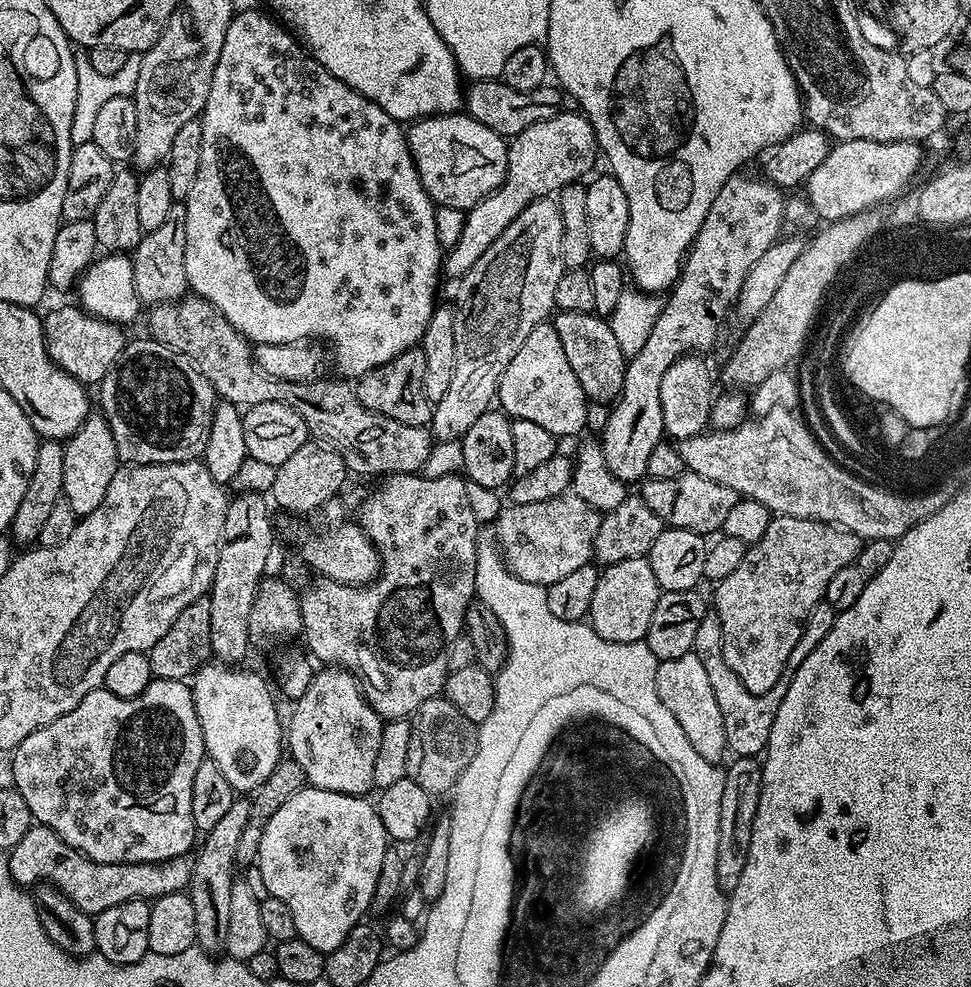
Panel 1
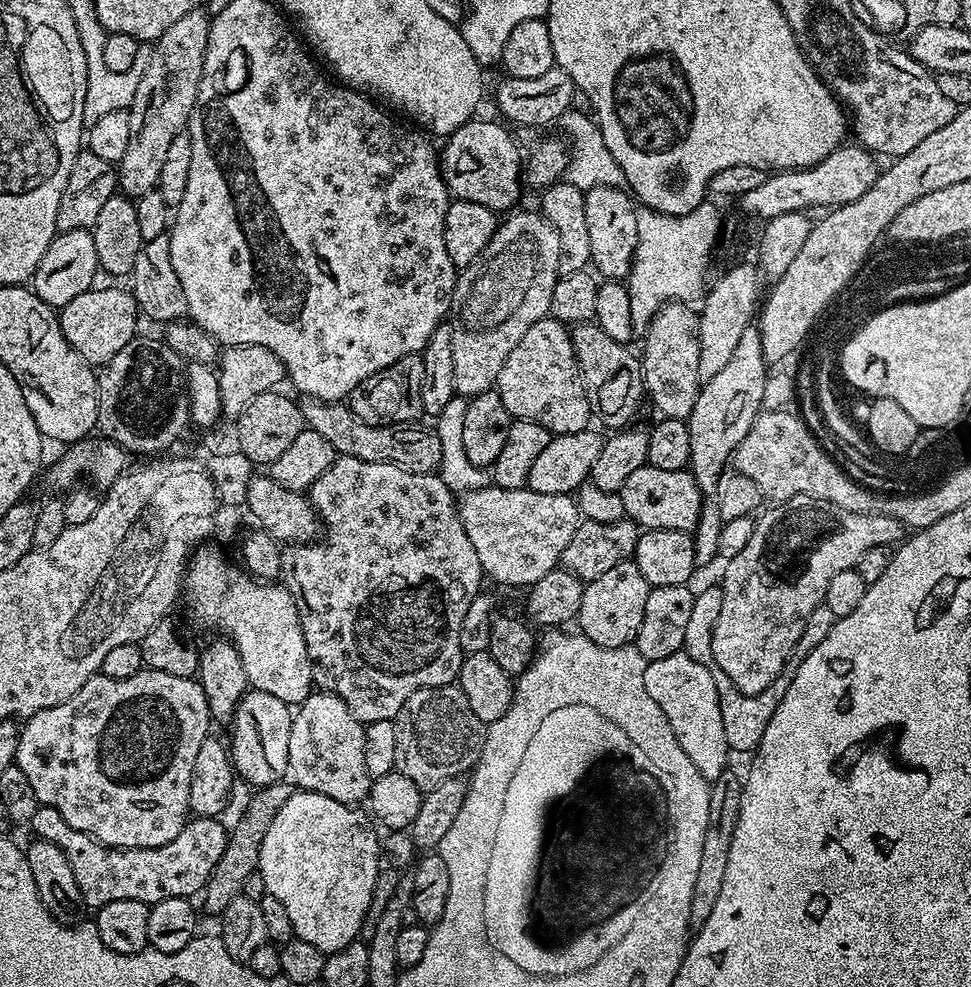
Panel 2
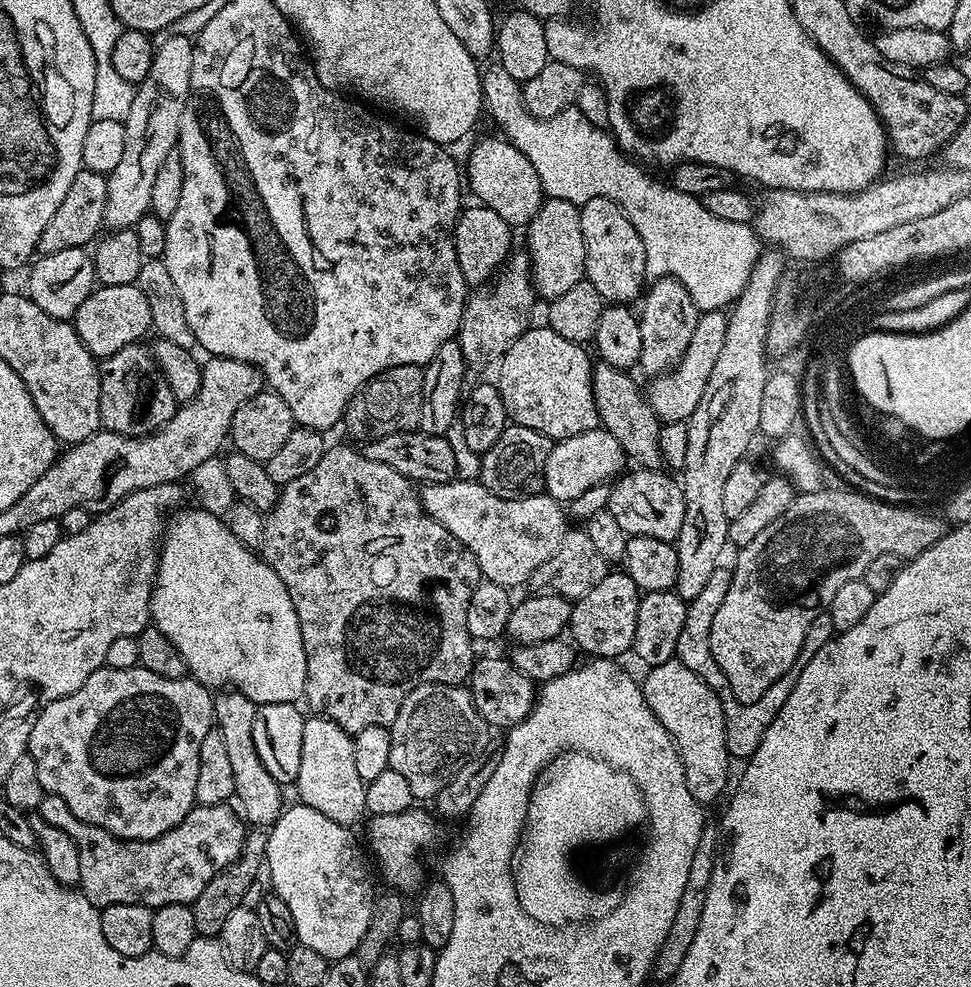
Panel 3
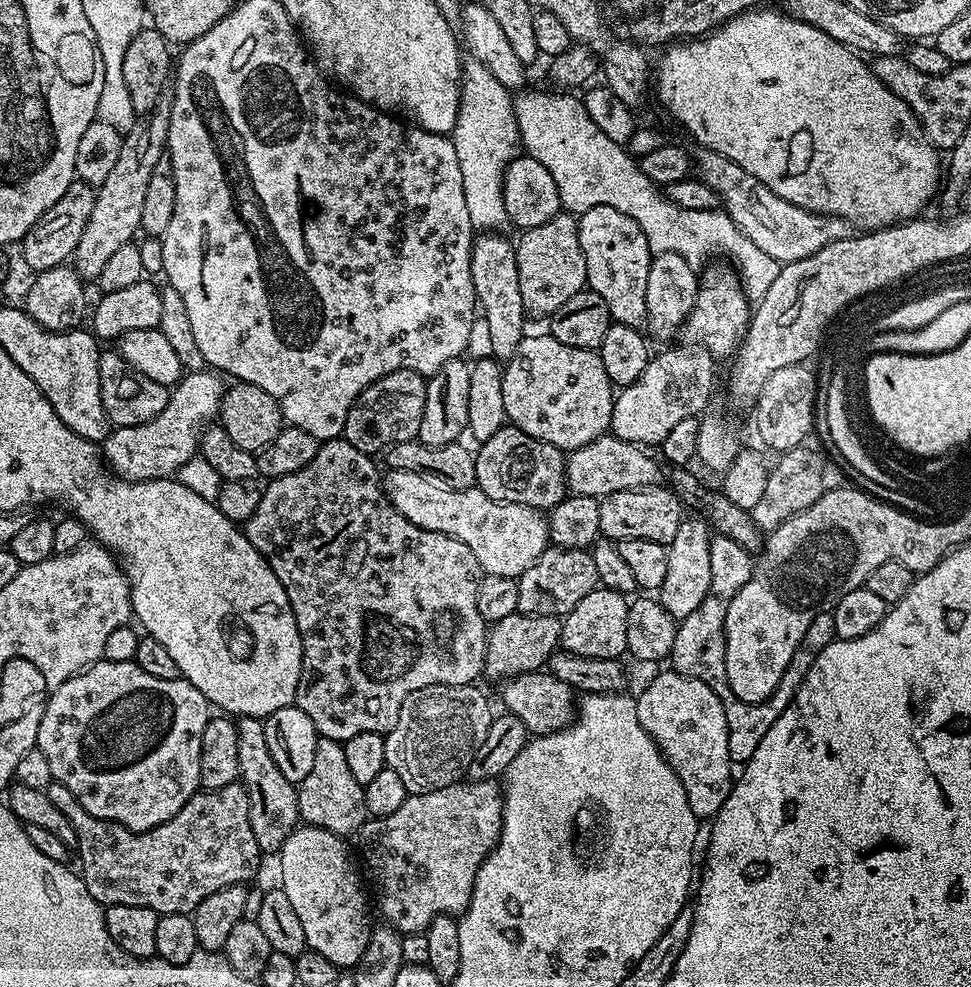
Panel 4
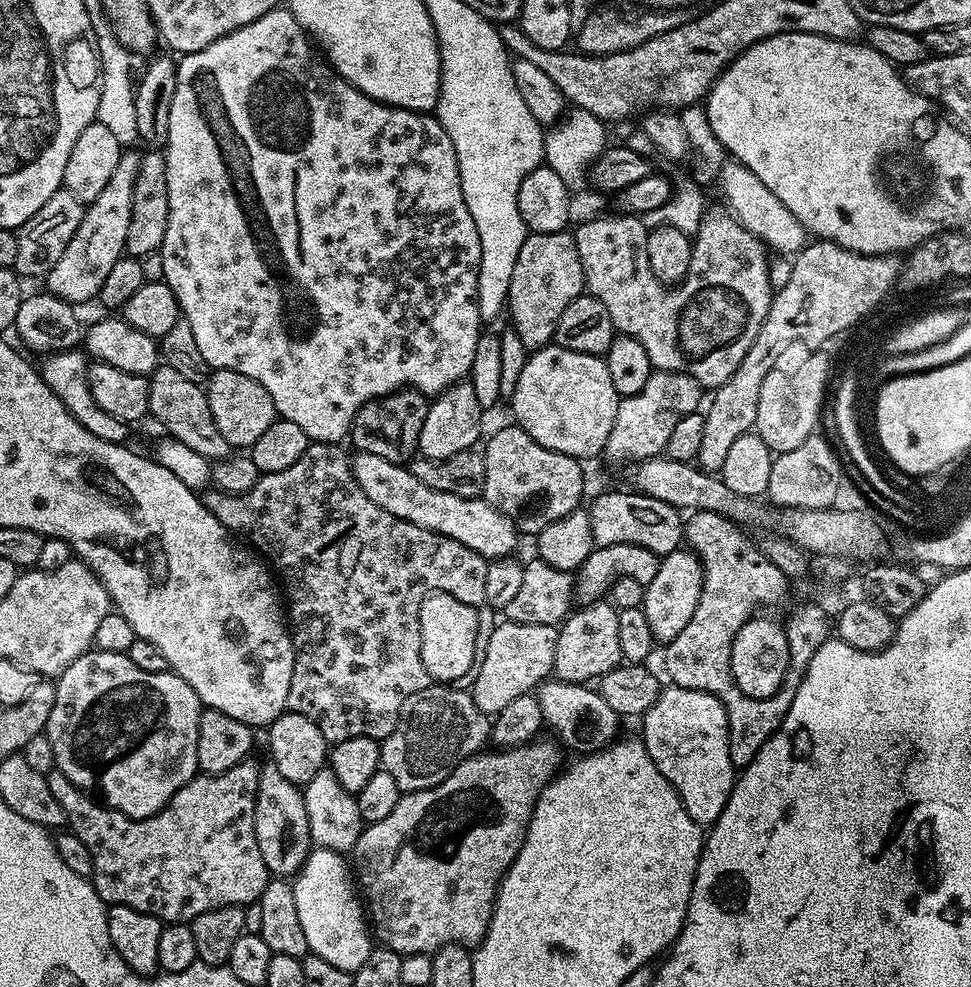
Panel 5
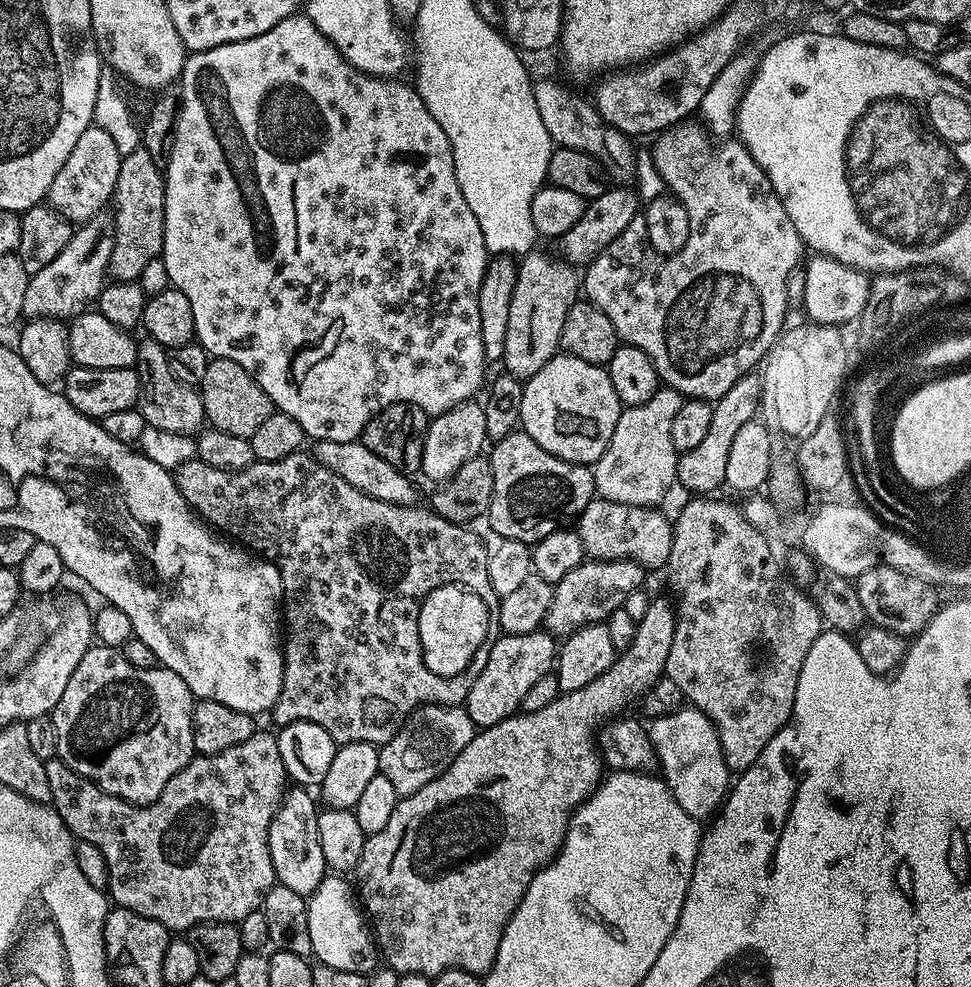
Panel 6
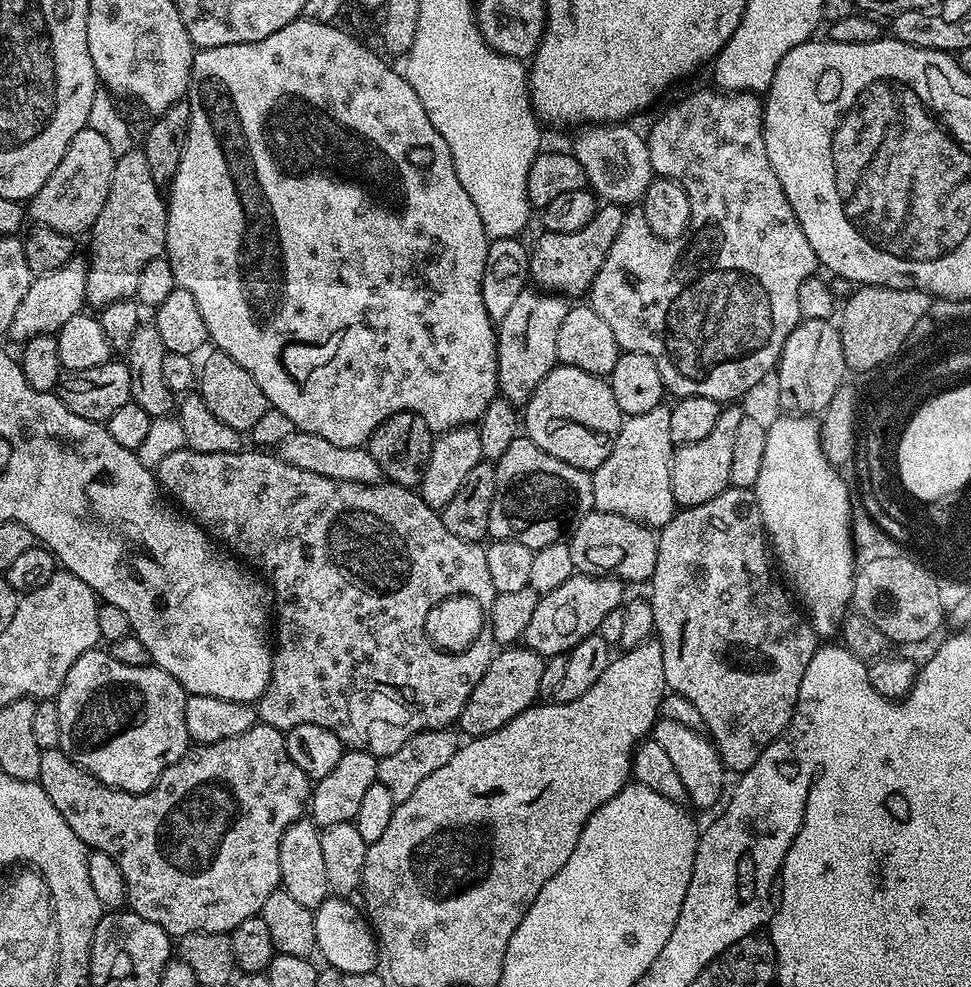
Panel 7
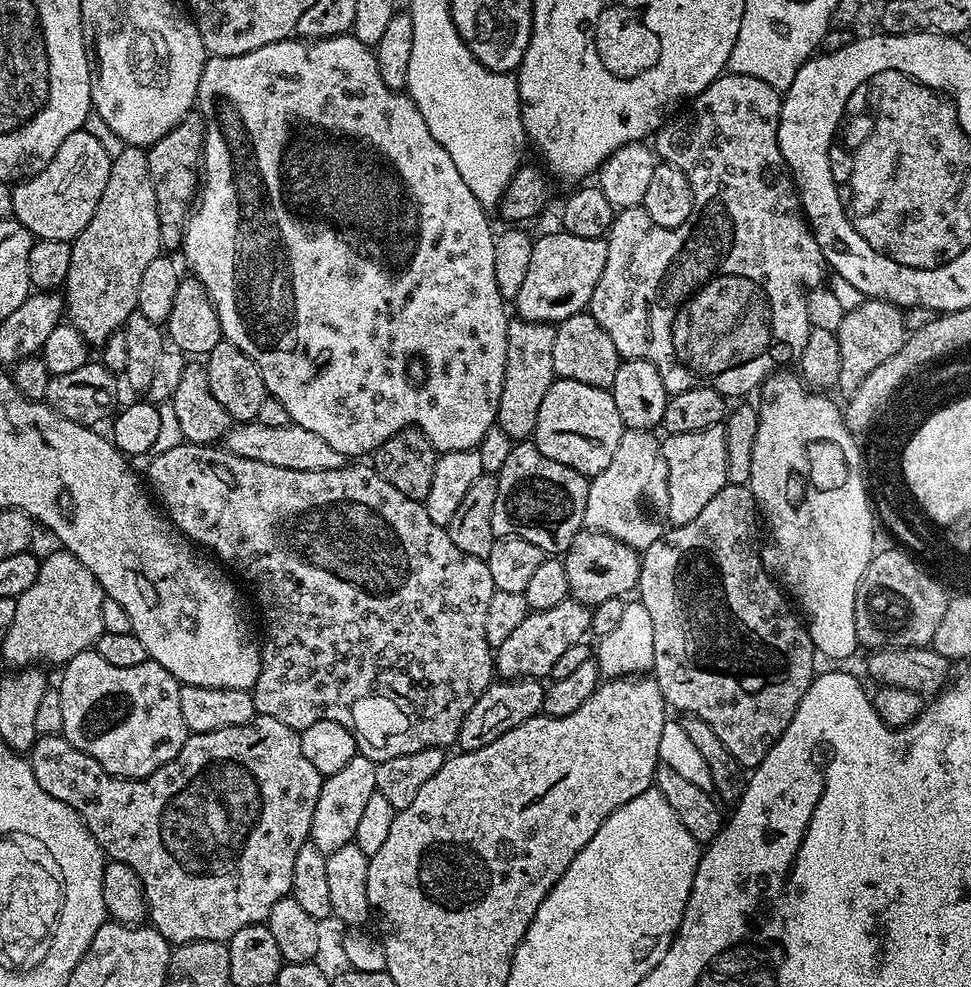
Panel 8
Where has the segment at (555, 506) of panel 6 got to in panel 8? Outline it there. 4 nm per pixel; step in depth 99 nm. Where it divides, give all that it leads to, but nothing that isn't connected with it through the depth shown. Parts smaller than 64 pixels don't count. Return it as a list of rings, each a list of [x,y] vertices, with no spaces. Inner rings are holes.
[[[513,443],[496,481],[498,498],[494,498],[492,525],[498,538],[526,538],[526,542],[534,542],[546,554],[563,554],[585,527],[589,477],[570,470],[570,466],[562,466],[562,462],[554,462],[554,458],[546,458],[535,443]]]

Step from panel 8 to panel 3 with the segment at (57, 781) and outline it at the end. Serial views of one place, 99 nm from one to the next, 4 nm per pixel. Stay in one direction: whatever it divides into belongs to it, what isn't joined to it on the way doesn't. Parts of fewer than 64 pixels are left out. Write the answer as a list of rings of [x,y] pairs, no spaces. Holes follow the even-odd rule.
[[[46,794],[38,814],[74,838],[82,866],[79,891],[99,909],[115,904],[141,904],[153,910],[175,904],[190,906],[214,874],[239,858],[246,835],[245,821],[228,804],[196,804],[178,826],[153,840],[121,840],[102,826],[79,820],[57,796]]]

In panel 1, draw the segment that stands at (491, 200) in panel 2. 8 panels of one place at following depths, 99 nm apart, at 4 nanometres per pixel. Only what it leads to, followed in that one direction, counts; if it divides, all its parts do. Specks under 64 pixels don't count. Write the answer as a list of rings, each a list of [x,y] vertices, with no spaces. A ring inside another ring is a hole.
[[[467,114],[450,116],[430,116],[426,120],[415,121],[407,129],[408,149],[412,161],[420,175],[426,194],[437,206],[454,206],[465,210],[473,208],[479,200],[486,198],[506,178],[508,144],[505,137],[499,136],[490,126],[482,126],[474,117]]]

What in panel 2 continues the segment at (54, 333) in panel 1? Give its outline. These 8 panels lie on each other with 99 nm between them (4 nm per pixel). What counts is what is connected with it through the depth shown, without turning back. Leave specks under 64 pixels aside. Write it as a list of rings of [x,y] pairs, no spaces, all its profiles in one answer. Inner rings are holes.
[[[93,286],[78,294],[74,302],[59,309],[60,329],[66,336],[66,342],[75,352],[93,366],[103,366],[122,350],[122,346],[133,343],[136,336],[136,316],[138,309],[131,291],[120,288],[100,288]]]

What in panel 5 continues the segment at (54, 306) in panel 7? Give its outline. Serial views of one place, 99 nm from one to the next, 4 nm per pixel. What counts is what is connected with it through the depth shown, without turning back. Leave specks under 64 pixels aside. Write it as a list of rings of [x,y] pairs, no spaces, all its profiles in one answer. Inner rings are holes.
[[[136,150],[121,151],[113,176],[106,182],[102,194],[85,207],[82,222],[78,222],[78,230],[74,230],[74,238],[70,238],[62,258],[58,258],[48,272],[47,291],[67,304],[81,306],[87,300],[95,301],[107,274],[125,255],[126,233],[130,231],[130,210],[134,210],[134,186],[141,158],[139,151],[132,151]]]

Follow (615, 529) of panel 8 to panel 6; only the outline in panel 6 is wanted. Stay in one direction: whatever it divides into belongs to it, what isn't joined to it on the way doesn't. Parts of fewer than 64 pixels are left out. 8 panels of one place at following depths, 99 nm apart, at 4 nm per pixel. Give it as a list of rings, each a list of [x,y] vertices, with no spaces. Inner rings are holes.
[[[660,386],[646,402],[627,405],[621,411],[610,446],[606,446],[602,458],[598,458],[592,468],[599,499],[643,508],[663,505],[664,495],[677,483],[678,454],[674,442],[670,442],[670,425],[684,401],[678,390]]]

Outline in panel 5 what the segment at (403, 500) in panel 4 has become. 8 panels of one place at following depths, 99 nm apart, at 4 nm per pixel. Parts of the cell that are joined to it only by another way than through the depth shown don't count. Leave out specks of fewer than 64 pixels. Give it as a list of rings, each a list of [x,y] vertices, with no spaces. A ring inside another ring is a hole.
[[[356,452],[351,457],[352,473],[366,498],[382,510],[390,510],[398,518],[406,522],[414,522],[414,526],[422,526],[431,532],[454,538],[454,542],[462,542],[462,546],[470,546],[485,560],[491,562],[502,560],[513,555],[516,548],[518,529],[506,514],[494,510],[483,498],[471,496],[462,498],[458,494],[446,494],[442,490],[434,490],[426,486],[418,478],[414,478],[411,467],[404,464],[386,462],[386,458],[378,458],[378,454]]]

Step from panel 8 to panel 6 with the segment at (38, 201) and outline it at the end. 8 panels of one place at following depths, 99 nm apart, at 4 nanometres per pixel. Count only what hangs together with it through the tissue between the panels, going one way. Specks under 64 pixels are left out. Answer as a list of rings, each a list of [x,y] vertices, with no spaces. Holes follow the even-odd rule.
[[[95,126],[87,128],[82,138],[78,138],[70,158],[66,158],[62,170],[58,170],[58,178],[54,178],[47,194],[47,203],[66,220],[83,222],[94,218],[109,207],[116,195],[121,159],[118,146],[114,146],[106,130]]]

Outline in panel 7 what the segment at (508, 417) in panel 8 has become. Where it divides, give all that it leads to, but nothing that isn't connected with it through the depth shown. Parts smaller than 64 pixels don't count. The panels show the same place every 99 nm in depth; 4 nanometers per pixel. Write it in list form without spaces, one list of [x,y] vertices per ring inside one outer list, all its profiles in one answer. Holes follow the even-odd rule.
[[[526,286],[510,306],[506,318],[498,321],[496,334],[496,383],[499,395],[517,406],[527,405],[542,378],[557,367],[558,326],[566,318],[569,301],[563,295]]]

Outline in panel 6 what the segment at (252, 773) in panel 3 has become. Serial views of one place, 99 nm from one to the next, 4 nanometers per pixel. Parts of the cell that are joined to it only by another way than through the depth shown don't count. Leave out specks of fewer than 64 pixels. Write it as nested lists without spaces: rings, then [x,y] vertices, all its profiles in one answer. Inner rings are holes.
[[[303,786],[289,787],[268,831],[270,862],[274,866],[276,883],[305,898],[311,896],[314,890],[318,890],[329,871],[326,858],[322,858],[322,842],[318,839],[320,812],[318,807],[316,808],[317,797],[312,795],[313,793]]]

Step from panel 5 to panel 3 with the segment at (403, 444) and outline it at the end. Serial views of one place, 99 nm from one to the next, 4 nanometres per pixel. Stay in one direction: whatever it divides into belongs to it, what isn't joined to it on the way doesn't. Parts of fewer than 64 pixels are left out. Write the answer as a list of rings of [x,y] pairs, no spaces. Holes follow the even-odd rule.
[[[418,364],[394,366],[358,389],[344,411],[342,428],[359,442],[386,438],[390,434],[419,429],[422,414],[424,369]]]

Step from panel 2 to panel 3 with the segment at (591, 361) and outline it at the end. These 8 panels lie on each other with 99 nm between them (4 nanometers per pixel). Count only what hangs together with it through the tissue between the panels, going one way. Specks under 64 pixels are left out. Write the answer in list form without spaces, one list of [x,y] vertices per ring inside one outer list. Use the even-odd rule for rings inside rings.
[[[599,361],[592,369],[592,389],[594,390],[595,408],[598,410],[601,427],[607,429],[619,445],[622,446],[625,455],[632,461],[637,463],[643,471],[661,471],[665,467],[664,459],[662,458],[662,450],[659,445],[661,438],[660,425],[661,421],[654,414],[653,408],[649,405],[647,395],[642,388],[636,384],[625,369],[610,366],[604,361]]]

